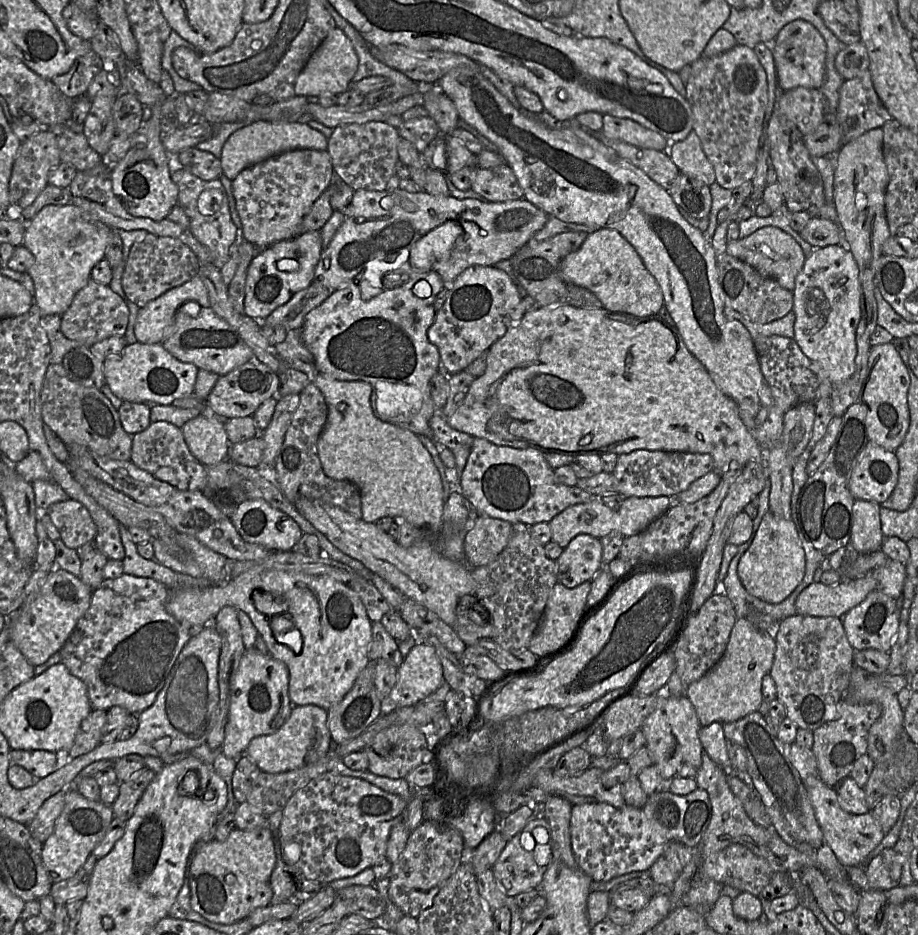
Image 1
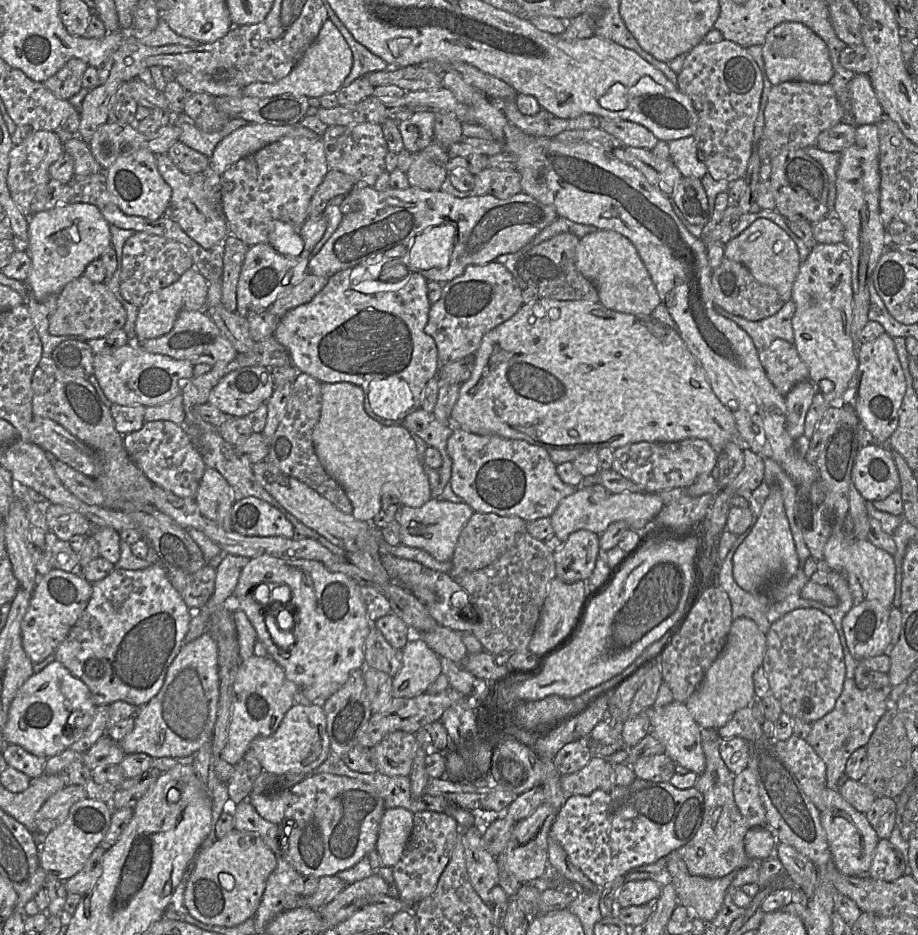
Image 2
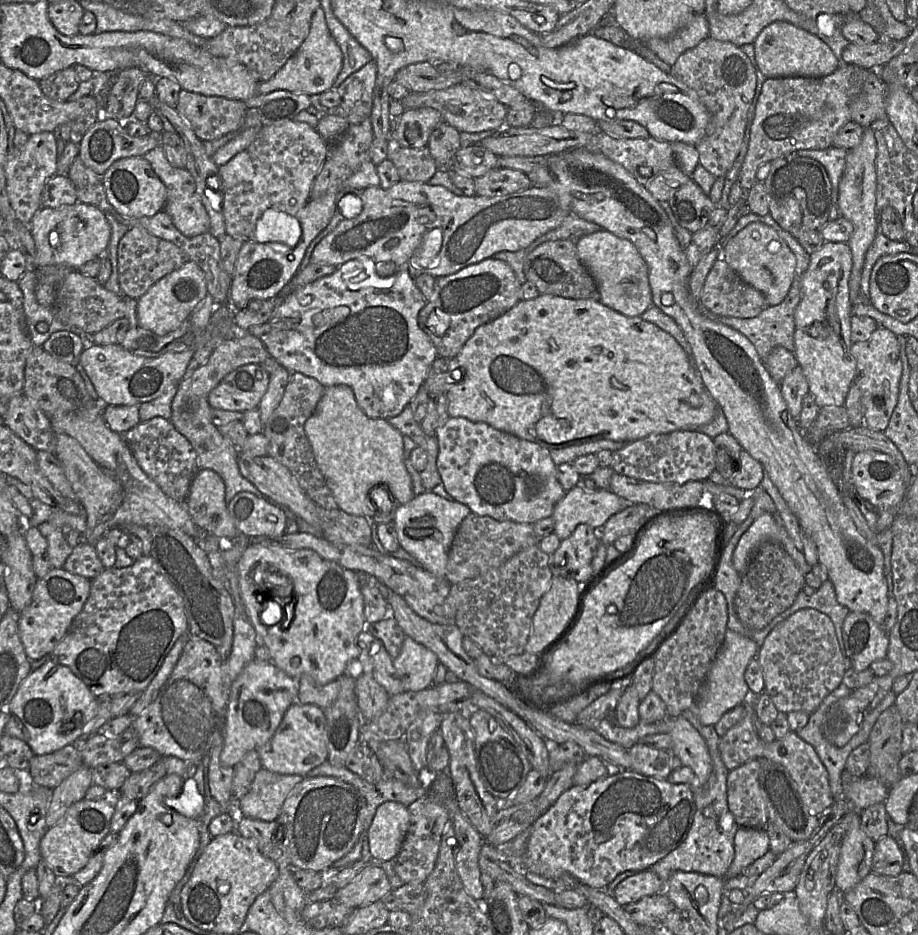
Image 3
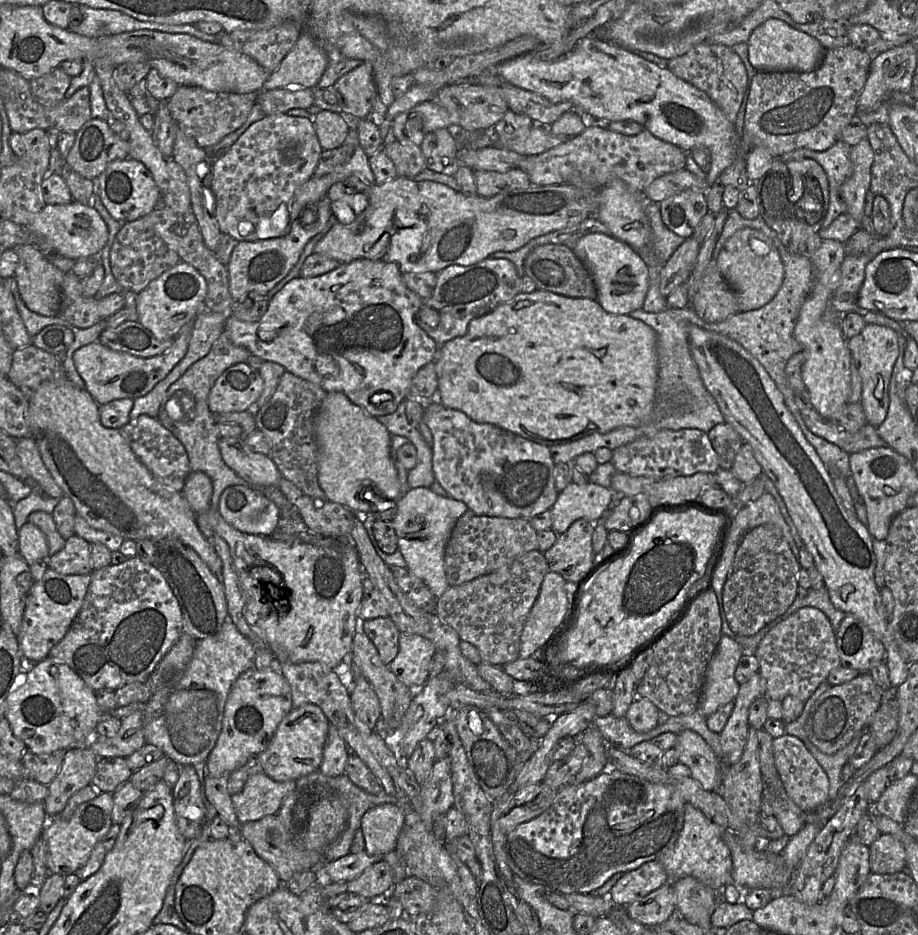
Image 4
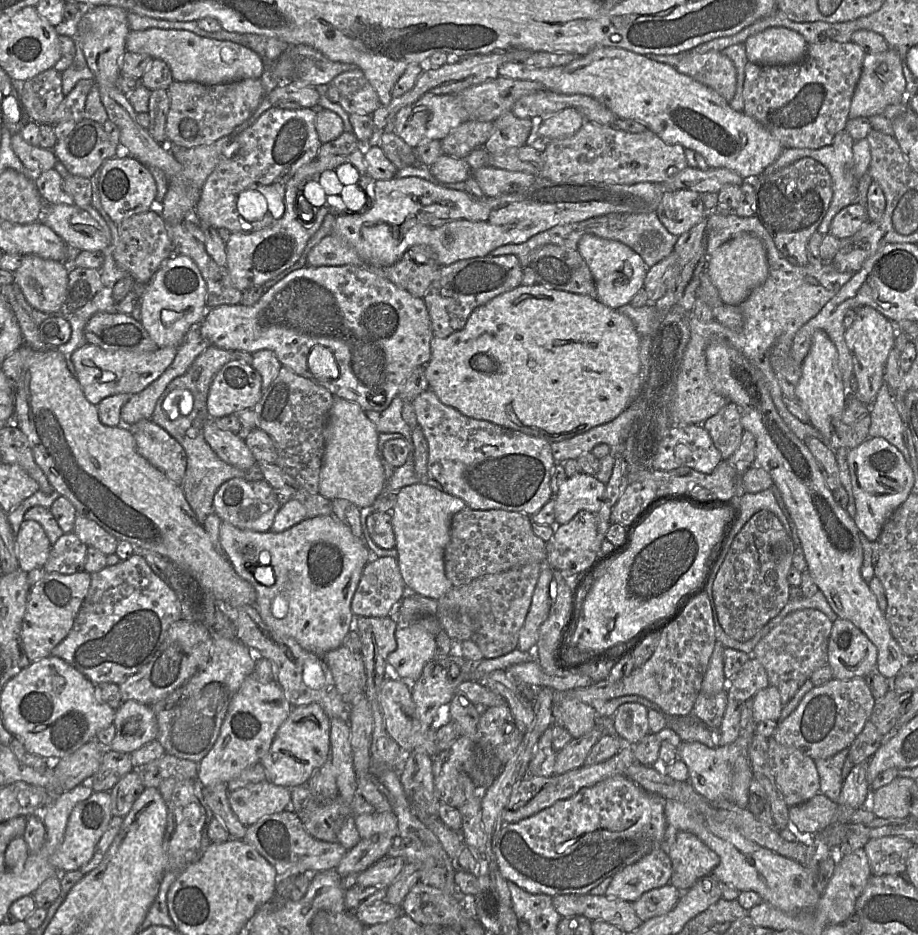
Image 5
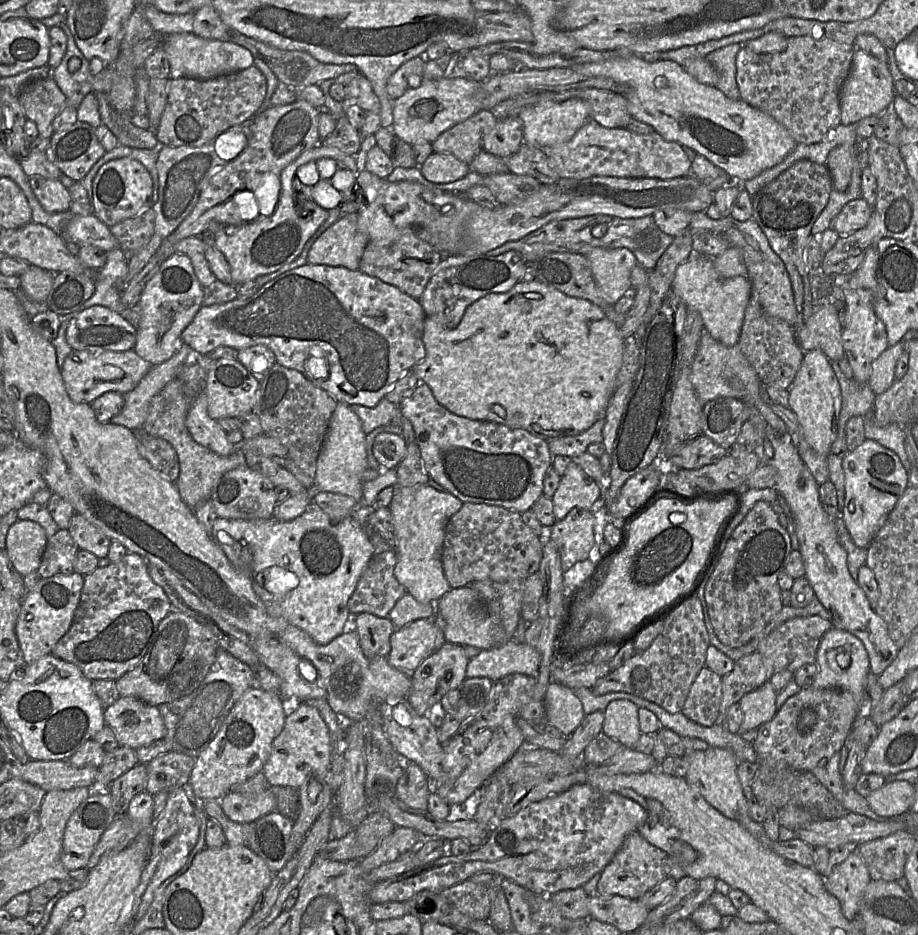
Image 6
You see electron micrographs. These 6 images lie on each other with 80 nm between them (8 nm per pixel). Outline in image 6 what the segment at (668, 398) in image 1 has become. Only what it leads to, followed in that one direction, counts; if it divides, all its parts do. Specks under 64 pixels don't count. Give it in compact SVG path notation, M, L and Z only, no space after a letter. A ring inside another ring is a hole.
M537 280L519 281L508 292L489 294L480 298L466 309L460 323L453 329L446 329L426 316L423 343L426 356L410 371L416 375L420 383L429 386L439 404L458 416L524 429L547 442L559 437L580 434L598 420L605 418L608 404L616 388L616 377L622 366L624 352L624 338L619 332L619 326L606 317L603 309L588 300L567 296Z

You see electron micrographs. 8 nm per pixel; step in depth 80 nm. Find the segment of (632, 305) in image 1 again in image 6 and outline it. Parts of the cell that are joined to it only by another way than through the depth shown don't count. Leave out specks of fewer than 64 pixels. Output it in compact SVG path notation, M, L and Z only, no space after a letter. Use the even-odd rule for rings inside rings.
M595 247L586 258L590 263L596 285L610 306L632 292L630 275L638 262L629 249Z

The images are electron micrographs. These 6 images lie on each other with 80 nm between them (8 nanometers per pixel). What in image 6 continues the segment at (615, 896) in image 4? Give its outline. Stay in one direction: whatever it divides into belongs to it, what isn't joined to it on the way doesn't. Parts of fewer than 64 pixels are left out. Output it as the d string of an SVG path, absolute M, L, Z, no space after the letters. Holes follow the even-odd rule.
M638 832L629 834L612 860L599 873L596 895L638 899L670 876L669 855L652 845Z

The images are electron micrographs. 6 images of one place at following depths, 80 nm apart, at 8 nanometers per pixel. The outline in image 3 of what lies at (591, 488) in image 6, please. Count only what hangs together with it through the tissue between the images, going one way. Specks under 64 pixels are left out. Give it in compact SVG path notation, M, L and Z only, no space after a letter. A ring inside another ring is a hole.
M578 484L566 491L555 506L552 514L554 532L562 541L568 538L579 524L588 524L601 530L612 515L632 504L609 489L588 491Z

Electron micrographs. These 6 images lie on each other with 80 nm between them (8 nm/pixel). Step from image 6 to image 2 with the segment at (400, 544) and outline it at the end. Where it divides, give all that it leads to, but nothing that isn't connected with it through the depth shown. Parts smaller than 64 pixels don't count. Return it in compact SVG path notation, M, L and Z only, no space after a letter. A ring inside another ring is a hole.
M432 498L420 507L399 506L400 542L404 546L422 549L440 562L451 561L461 531L474 510L465 502L453 503Z

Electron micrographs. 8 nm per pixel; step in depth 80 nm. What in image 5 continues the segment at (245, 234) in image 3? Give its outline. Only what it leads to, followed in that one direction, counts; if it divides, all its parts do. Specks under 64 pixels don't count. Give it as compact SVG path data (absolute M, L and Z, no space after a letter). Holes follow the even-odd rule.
M271 107L265 111L251 126L237 135L233 141L238 144L237 151L231 157L223 157L206 179L200 197L192 217L200 226L210 226L215 229L224 228L230 233L251 233L256 230L269 227L272 223L266 223L261 219L249 222L241 217L237 210L237 200L241 193L247 190L256 190L259 185L281 184L284 188L293 175L303 167L316 159L322 143L319 140L316 127L316 110L314 108L283 109Z

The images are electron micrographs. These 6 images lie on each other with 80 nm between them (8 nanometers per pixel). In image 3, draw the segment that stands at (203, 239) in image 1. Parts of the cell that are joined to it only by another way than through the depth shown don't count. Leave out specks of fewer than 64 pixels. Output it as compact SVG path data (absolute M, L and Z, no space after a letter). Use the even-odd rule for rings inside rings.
M160 146L148 151L143 157L150 163L152 169L167 189L164 210L171 217L174 226L188 237L209 232L210 219L196 192L196 184L193 176L186 169L172 166Z

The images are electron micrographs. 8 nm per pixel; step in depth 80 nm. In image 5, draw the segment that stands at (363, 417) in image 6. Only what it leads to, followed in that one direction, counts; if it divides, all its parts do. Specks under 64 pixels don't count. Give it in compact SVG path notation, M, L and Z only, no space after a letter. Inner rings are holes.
M395 397L383 411L365 411L367 418L379 433L400 433L411 442L412 429L402 418L404 401Z

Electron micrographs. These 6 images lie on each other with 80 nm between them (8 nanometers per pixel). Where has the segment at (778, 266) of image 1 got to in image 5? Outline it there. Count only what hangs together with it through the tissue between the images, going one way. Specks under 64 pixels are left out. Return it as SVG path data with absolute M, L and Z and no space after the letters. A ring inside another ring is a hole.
M749 233L728 240L709 258L707 274L723 303L741 305L768 277L769 266L763 242Z

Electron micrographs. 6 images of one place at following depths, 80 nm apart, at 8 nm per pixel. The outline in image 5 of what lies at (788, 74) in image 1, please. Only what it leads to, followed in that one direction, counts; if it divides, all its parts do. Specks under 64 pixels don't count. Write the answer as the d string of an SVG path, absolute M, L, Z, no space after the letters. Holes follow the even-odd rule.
M770 27L744 42L748 61L765 66L801 61L808 43L799 33L784 27Z

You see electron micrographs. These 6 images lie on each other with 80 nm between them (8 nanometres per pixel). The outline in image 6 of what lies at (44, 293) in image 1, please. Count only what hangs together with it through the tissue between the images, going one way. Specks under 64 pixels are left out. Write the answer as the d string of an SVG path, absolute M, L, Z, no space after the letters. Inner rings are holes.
M94 214L73 215L66 224L62 238L78 245L88 244L102 248L106 252L119 246L117 238L110 227L100 221Z

